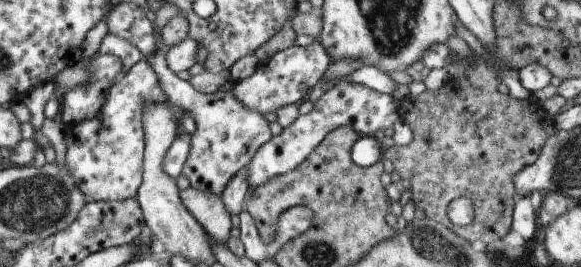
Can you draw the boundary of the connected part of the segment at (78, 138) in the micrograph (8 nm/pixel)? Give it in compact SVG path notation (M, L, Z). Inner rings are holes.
M145 59L138 62L116 84L110 85L108 103L92 119L66 126L66 164L90 201L103 202L136 198L143 185L146 133L143 105L148 101L168 101L159 77Z

